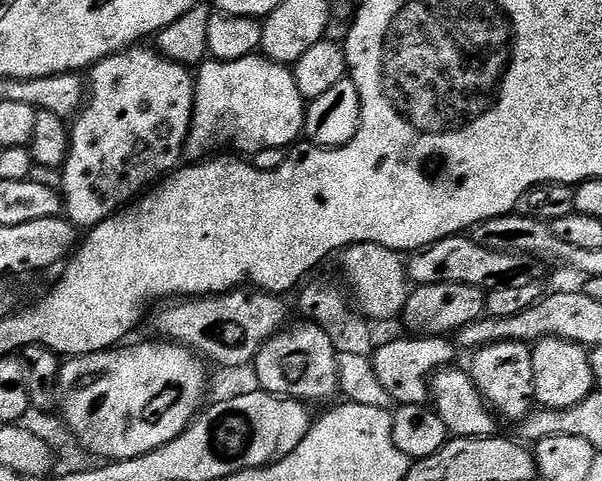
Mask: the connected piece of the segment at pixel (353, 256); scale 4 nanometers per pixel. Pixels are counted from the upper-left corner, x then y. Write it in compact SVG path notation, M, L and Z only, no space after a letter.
M359 242L342 251L339 260L345 278L355 296L358 306L356 309L366 319L391 320L402 315L408 302L411 284L407 277L406 263L401 258L402 255L398 251L373 242Z

